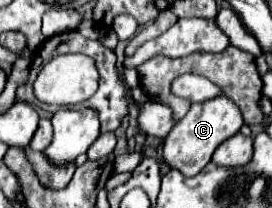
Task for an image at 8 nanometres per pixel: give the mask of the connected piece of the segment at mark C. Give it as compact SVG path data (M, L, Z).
M218 96L212 100L200 102L200 104L192 104L188 114L164 138L164 150L162 150L164 162L168 164L168 168L180 170L184 176L194 176L210 162L214 150L226 138L234 136L242 124L244 122L242 122L242 116L240 116L236 104L226 96Z

